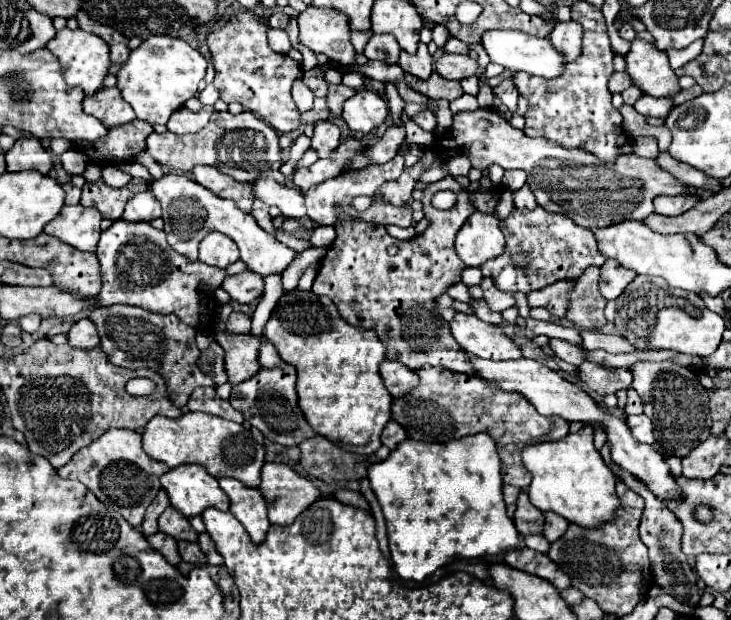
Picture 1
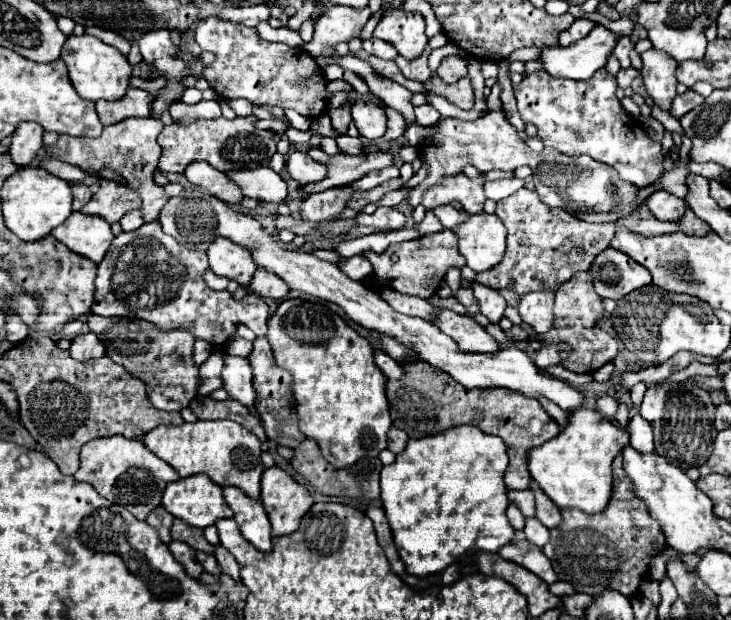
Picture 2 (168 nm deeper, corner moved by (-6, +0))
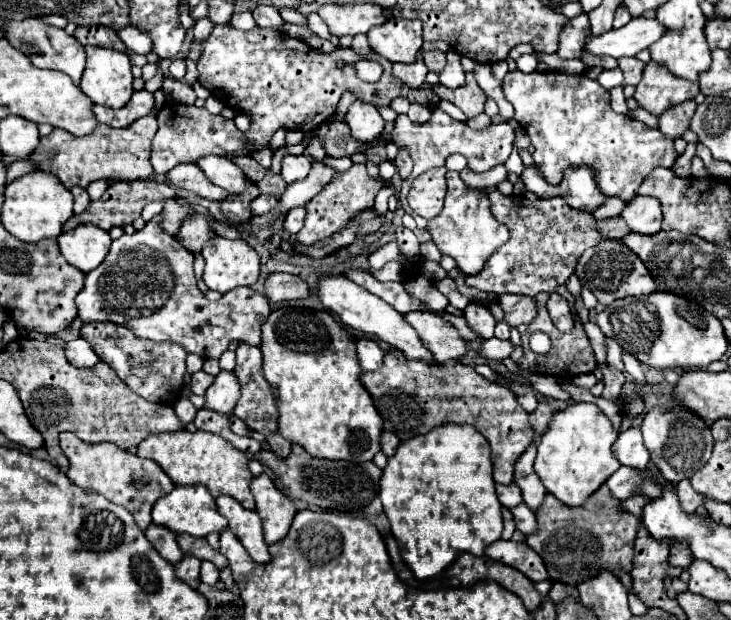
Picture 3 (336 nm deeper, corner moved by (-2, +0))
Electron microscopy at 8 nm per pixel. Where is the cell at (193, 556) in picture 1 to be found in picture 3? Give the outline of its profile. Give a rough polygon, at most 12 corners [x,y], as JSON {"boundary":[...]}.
{"boundary":[[201,562],[201,580],[219,584],[219,570],[211,562]]}

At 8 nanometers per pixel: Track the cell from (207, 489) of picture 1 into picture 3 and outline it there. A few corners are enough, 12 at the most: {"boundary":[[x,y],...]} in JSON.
{"boundary":[[175,486],[153,524],[205,538],[227,528],[205,486]]}

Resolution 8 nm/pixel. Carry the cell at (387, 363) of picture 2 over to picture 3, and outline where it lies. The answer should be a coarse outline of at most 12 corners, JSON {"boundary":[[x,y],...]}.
{"boundary":[[357,338],[365,372],[381,368],[385,352],[369,338]]}

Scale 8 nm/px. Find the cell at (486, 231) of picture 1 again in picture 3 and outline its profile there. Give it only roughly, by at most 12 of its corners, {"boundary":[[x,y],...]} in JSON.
{"boundary":[[447,172],[445,208],[427,224],[441,254],[477,274],[509,240],[489,194]]}

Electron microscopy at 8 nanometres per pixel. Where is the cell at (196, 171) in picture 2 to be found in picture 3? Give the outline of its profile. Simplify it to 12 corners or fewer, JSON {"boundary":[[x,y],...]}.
{"boundary":[[179,164],[167,182],[199,198],[225,200],[227,192],[195,164]]}

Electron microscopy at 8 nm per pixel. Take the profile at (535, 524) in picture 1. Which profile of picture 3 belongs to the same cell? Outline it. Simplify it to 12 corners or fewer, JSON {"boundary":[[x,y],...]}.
{"boundary":[[497,484],[499,502],[513,508],[523,502],[521,490],[515,484]]}

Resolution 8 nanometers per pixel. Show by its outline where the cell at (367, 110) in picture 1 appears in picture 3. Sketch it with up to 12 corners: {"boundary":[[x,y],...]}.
{"boundary":[[355,100],[345,122],[357,142],[375,140],[385,124],[373,104]]}

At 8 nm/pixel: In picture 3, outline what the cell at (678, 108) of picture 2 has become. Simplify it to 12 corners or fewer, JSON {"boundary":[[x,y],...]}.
{"boundary":[[677,104],[659,118],[659,130],[671,140],[689,130],[697,104]]}

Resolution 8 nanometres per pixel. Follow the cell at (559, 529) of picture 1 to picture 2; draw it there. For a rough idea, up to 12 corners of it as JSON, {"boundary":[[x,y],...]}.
{"boundary":[[537,482],[531,490],[537,502],[537,520],[549,530],[561,524],[559,508],[547,500]]}

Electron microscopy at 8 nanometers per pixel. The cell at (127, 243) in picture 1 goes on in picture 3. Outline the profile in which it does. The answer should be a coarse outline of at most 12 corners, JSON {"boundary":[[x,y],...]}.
{"boundary":[[155,216],[113,240],[77,294],[113,322],[217,360],[261,342],[269,298],[209,302]]}

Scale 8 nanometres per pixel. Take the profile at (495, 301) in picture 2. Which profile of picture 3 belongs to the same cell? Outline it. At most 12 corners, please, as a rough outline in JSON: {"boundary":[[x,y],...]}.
{"boundary":[[469,304],[463,316],[483,340],[493,338],[497,320],[483,304]]}

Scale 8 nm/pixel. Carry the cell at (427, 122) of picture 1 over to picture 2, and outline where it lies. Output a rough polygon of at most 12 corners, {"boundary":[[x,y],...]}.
{"boundary":[[433,106],[415,108],[415,120],[421,126],[435,126],[441,114]]}

